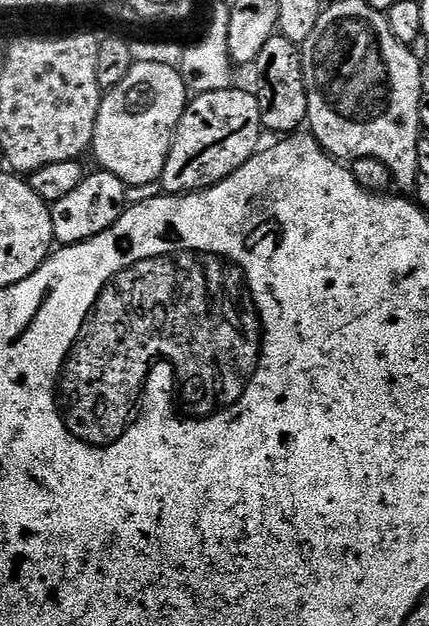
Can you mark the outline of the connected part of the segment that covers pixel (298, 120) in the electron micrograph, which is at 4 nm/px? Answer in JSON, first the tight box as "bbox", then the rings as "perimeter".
{"bbox":[252,32,308,136],"perimeter":[[[281,32],[260,48],[260,56],[252,63],[254,70],[254,86],[252,93],[260,104],[260,120],[263,131],[270,130],[274,136],[289,136],[301,131],[307,125],[308,92],[302,67],[302,52],[299,43],[288,40]]]}

